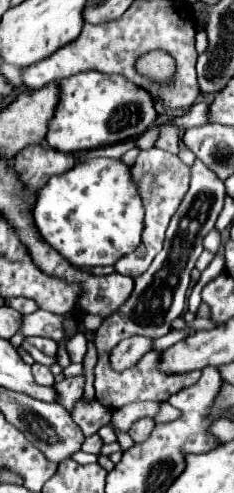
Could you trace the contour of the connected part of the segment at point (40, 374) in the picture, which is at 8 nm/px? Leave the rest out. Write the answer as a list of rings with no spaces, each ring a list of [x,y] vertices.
[[[35,363],[31,369],[33,369],[33,377],[35,377],[35,383],[37,383],[37,385],[43,385],[43,387],[53,387],[53,385],[55,385],[49,367]]]

